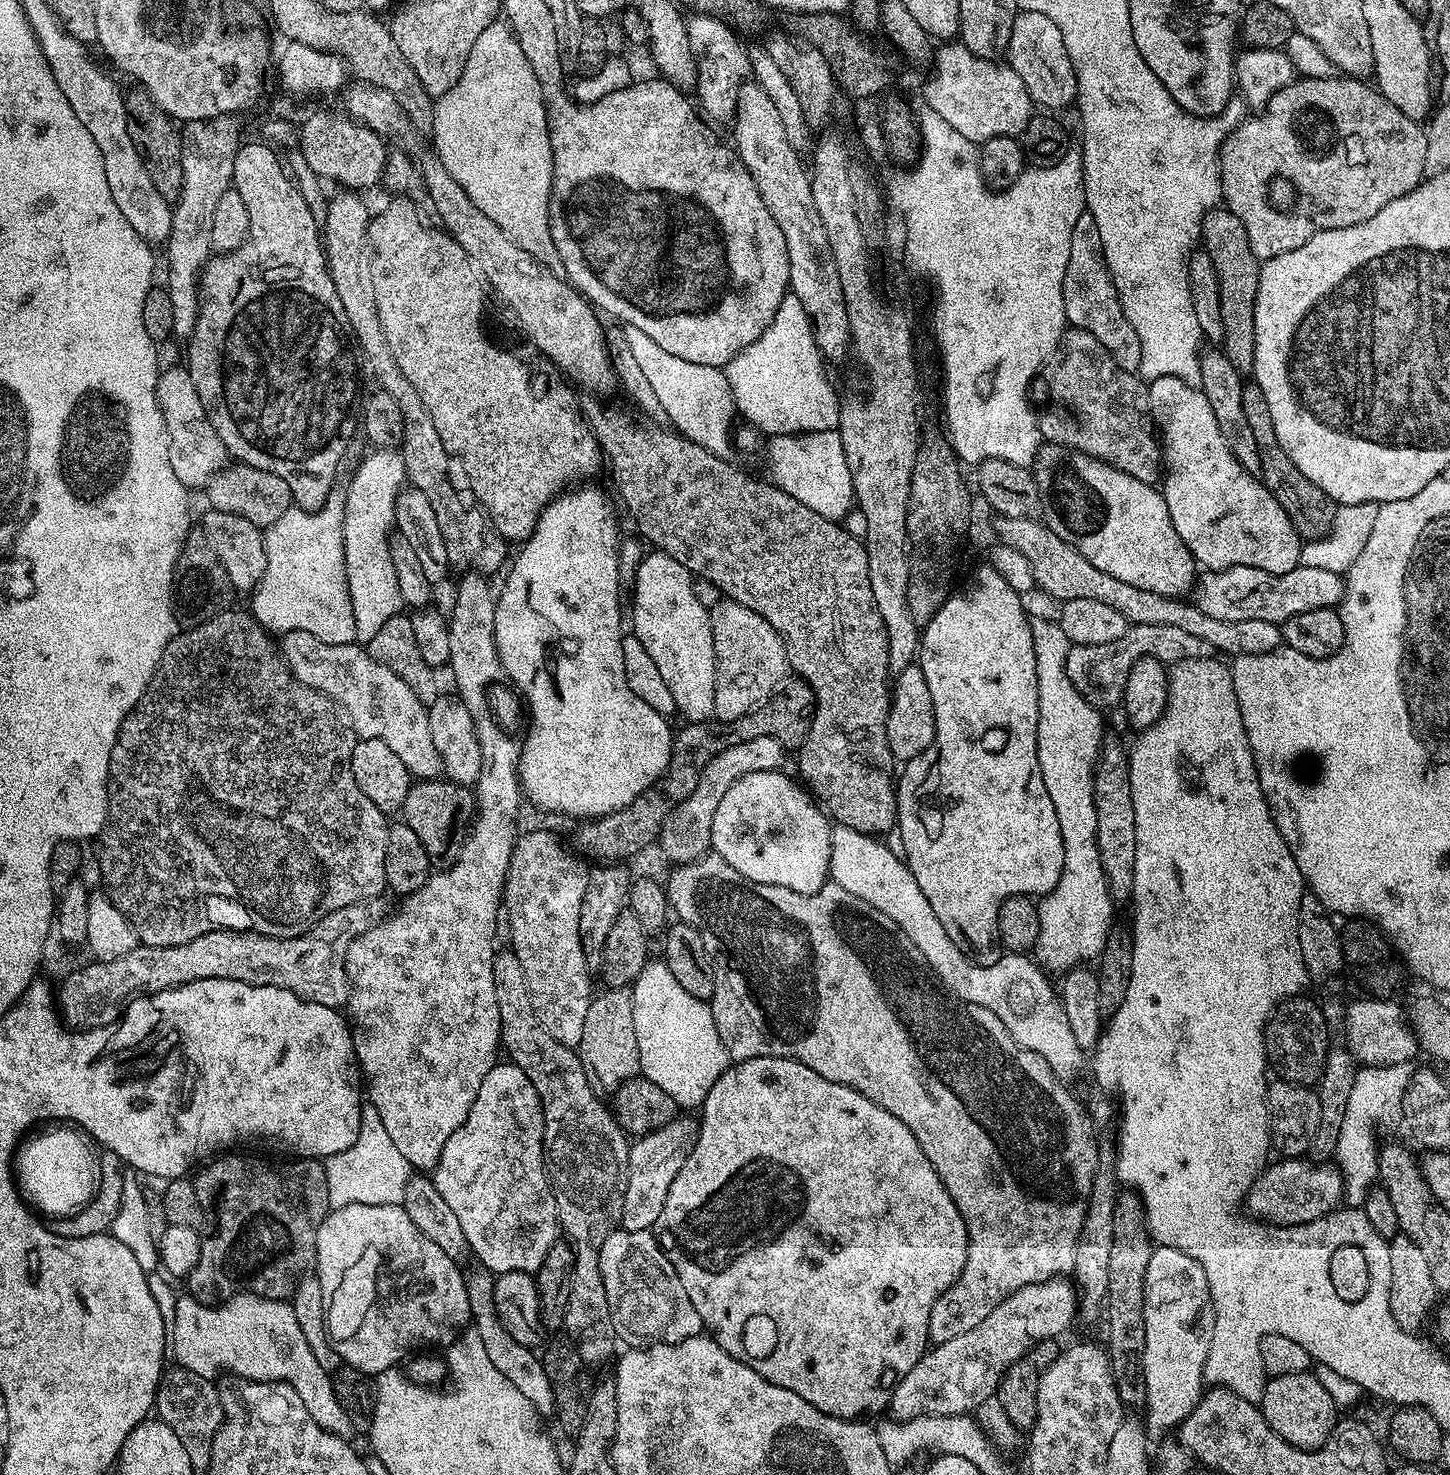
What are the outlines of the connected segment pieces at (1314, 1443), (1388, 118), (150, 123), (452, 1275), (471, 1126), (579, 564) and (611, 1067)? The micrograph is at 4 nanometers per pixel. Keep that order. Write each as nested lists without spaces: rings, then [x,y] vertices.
[[[1311,1371],[1265,1379],[1258,1407],[1274,1434],[1290,1442],[1290,1446],[1307,1452],[1315,1452],[1333,1439],[1338,1423],[1338,1406],[1334,1398],[1326,1394],[1326,1386],[1322,1386],[1322,1382],[1318,1382],[1318,1378]]]
[[[1332,74],[1336,76],[1308,76],[1305,80],[1300,78],[1293,79],[1292,83],[1282,86],[1277,89],[1275,93],[1268,100],[1259,114],[1253,120],[1248,120],[1237,123],[1236,128],[1233,129],[1227,137],[1225,137],[1223,144],[1220,145],[1218,151],[1218,163],[1220,166],[1220,194],[1223,203],[1230,211],[1238,218],[1238,222],[1242,222],[1242,226],[1246,226],[1246,238],[1250,242],[1250,250],[1254,250],[1257,260],[1263,262],[1274,258],[1278,254],[1286,254],[1286,250],[1294,250],[1298,246],[1302,246],[1309,240],[1315,232],[1325,232],[1326,230],[1334,230],[1335,228],[1345,228],[1346,226],[1354,226],[1358,222],[1366,222],[1366,218],[1374,218],[1374,214],[1378,214],[1378,210],[1382,210],[1382,206],[1386,206],[1390,202],[1394,202],[1394,198],[1402,198],[1402,194],[1406,194],[1410,190],[1414,190],[1420,184],[1420,181],[1425,179],[1426,173],[1424,167],[1426,166],[1426,132],[1417,121],[1406,118],[1406,114],[1402,114],[1402,110],[1398,110],[1398,106],[1394,106],[1394,102],[1390,102],[1383,94],[1378,91],[1371,83],[1365,82],[1360,78],[1345,78],[1340,74]]]
[[[143,90],[128,92],[124,97],[130,138],[136,143],[138,154],[146,166],[146,174],[150,174],[150,182],[154,182],[158,194],[170,202],[180,197],[182,190],[182,132],[177,121],[165,114],[162,106],[150,98]]]
[[[351,1204],[345,1208],[334,1208],[322,1222],[318,1230],[318,1242],[316,1243],[316,1262],[314,1275],[321,1282],[321,1297],[324,1300],[324,1320],[328,1330],[328,1336],[332,1341],[334,1351],[341,1355],[343,1363],[349,1368],[357,1368],[369,1374],[377,1374],[387,1368],[397,1367],[401,1362],[407,1361],[413,1354],[421,1350],[428,1350],[431,1344],[449,1346],[457,1340],[457,1336],[469,1327],[472,1320],[472,1311],[468,1301],[468,1285],[465,1273],[460,1273],[461,1265],[442,1254],[442,1249],[434,1246],[414,1222],[410,1222],[410,1214],[399,1204],[387,1204],[386,1206],[366,1206],[365,1204]]]
[[[497,1062],[490,1070],[490,1074],[486,1074],[486,1078],[482,1078],[482,1086],[478,1086],[478,1098],[474,1098],[474,1106],[470,1110],[466,1122],[461,1128],[454,1130],[454,1134],[450,1134],[450,1142],[446,1142],[430,1179],[434,1182],[438,1194],[442,1194],[446,1206],[450,1206],[450,1210],[454,1210],[454,1215],[458,1217],[458,1226],[462,1226],[462,1234],[466,1234],[466,1242],[471,1255],[473,1257],[476,1255],[484,1263],[481,1265],[487,1271],[493,1274],[502,1272],[534,1274],[542,1266],[542,1258],[546,1258],[546,1254],[550,1254],[550,1246],[554,1246],[558,1239],[556,1199],[544,1166],[544,1108],[540,1104],[538,1090],[534,1090],[534,1082],[530,1082],[530,1078],[526,1078],[526,1074],[518,1065],[511,1062]]]
[[[584,488],[581,492],[565,491],[556,499],[549,501],[531,536],[523,541],[520,553],[511,561],[507,569],[508,577],[504,585],[498,588],[496,609],[494,610],[494,642],[498,658],[504,667],[504,676],[518,689],[519,695],[526,701],[526,708],[532,711],[532,725],[528,728],[528,737],[523,737],[520,746],[518,775],[523,795],[532,804],[537,804],[544,812],[561,812],[564,816],[584,816],[580,818],[599,818],[622,810],[649,788],[655,780],[668,769],[672,753],[674,728],[658,710],[650,710],[626,682],[626,666],[622,666],[622,642],[625,633],[620,632],[620,549],[616,540],[616,516],[612,513],[612,504],[596,488]]]
[[[629,987],[627,988],[618,988],[618,989],[607,989],[604,991],[605,993],[600,995],[600,993],[593,997],[591,1002],[591,1006],[586,1012],[585,1025],[583,1026],[582,1032],[582,1042],[579,1044],[576,1049],[577,1056],[582,1062],[582,1068],[586,1071],[587,1081],[590,1082],[590,1086],[594,1089],[598,1094],[605,1094],[604,1092],[614,1092],[616,1089],[620,1087],[620,1085],[624,1084],[625,1081],[632,1079],[636,1075],[641,1073],[641,1059],[638,1058],[638,1040],[635,1035],[635,1027],[634,1027],[634,1006],[633,1006],[633,994]]]

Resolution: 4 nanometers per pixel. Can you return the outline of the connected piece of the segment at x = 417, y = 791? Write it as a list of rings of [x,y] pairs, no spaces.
[[[440,778],[421,780],[413,783],[412,789],[406,794],[402,822],[410,826],[418,842],[426,846],[433,869],[443,870],[459,858],[459,849],[464,845],[464,837],[468,835],[475,811],[476,798],[471,787],[445,782]]]

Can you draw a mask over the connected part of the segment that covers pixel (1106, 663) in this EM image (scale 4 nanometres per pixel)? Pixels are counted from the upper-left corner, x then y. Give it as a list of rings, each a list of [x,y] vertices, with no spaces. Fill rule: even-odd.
[[[1133,624],[1114,642],[1102,642],[1098,646],[1073,644],[1066,658],[1066,674],[1070,682],[1082,694],[1082,698],[1095,708],[1107,710],[1124,699],[1124,687],[1130,666],[1142,656],[1153,656],[1171,666],[1177,660],[1211,660],[1217,655],[1216,648],[1203,638],[1189,634],[1179,626],[1148,626]]]

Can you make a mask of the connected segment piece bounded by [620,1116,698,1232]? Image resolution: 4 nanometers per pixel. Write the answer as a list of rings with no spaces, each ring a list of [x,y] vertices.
[[[678,1116],[664,1127],[639,1137],[630,1147],[627,1158],[626,1198],[622,1204],[621,1227],[626,1230],[649,1231],[655,1227],[662,1206],[669,1194],[670,1184],[693,1152],[698,1131],[697,1121],[692,1117]]]

